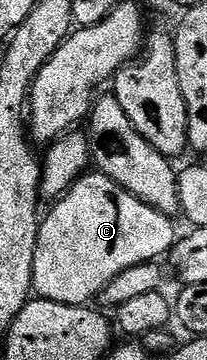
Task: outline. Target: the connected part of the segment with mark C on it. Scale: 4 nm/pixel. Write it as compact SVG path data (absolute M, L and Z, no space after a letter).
M86 173L76 179L73 187L50 207L53 208L44 212L35 245L32 294L36 298L63 305L84 307L92 304L92 299L96 300L102 289L115 281L123 269L160 260L160 255L168 256L179 238L179 232L173 228L174 220L170 216L159 213L154 207L148 207L100 173Z

